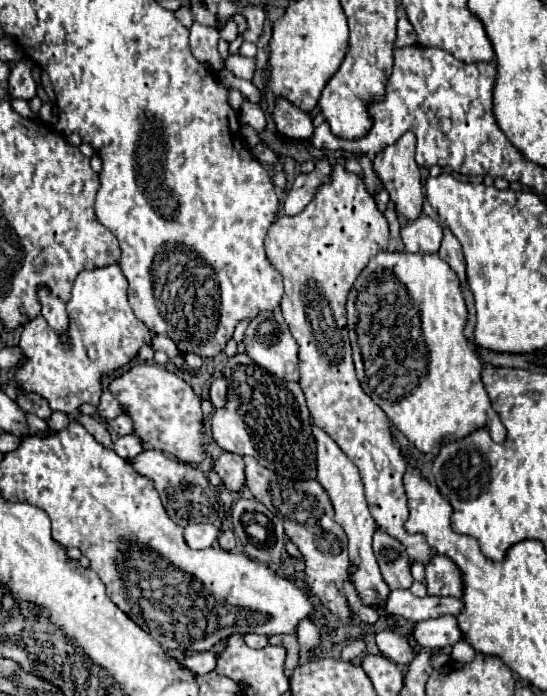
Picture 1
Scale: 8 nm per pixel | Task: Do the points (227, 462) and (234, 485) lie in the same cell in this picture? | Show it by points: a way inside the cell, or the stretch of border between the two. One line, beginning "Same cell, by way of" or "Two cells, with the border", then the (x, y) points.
Same cell, by way of (237, 472)

